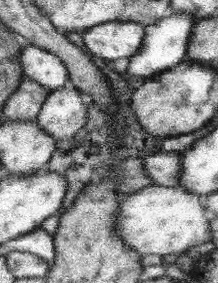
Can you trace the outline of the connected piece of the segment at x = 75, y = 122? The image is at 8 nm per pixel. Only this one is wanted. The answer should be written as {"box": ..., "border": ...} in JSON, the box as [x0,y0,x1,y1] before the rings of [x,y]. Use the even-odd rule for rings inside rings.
{"box":[36,80,88,142],"border":[[[69,80],[64,88],[52,91],[52,94],[46,98],[43,110],[36,120],[46,133],[56,139],[56,142],[74,138],[88,124],[88,105],[86,105],[84,93]]]}

